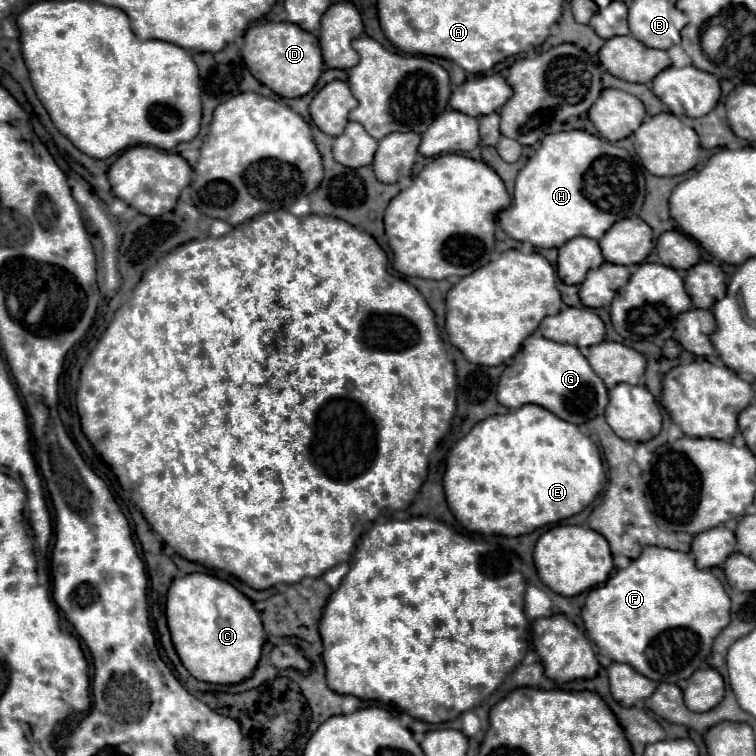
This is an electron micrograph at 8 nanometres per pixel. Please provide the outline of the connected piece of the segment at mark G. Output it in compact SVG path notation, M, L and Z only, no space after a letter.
M528 336L514 356L514 362L506 366L498 382L498 402L506 408L520 408L524 404L538 404L552 414L572 424L584 424L600 414L608 404L608 388L592 372L588 360L576 346L556 344L542 336Z

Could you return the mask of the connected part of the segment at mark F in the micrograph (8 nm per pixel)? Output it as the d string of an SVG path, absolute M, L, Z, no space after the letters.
M646 546L628 568L616 570L606 584L594 588L586 596L582 619L588 638L596 644L602 656L630 664L650 680L680 684L704 664L710 656L714 638L730 624L730 598L710 570L696 568L692 554Z

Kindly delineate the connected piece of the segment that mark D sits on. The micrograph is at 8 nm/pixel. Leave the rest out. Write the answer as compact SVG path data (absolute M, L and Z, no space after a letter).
M264 22L260 26L250 26L244 34L242 58L256 80L284 98L298 98L308 94L324 68L316 36L304 32L298 24L292 22Z

